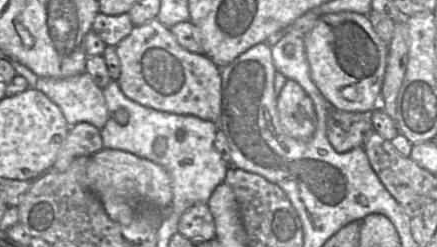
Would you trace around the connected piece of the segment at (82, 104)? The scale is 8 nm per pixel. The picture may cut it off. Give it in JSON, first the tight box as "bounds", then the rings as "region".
{"bounds":[34,72,109,130],"region":[[[87,72],[62,79],[38,77],[34,88],[43,92],[60,108],[70,127],[87,122],[101,130],[109,118],[103,91]]]}

